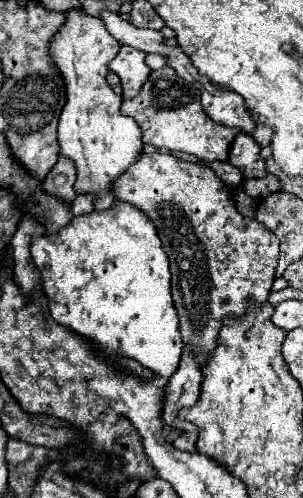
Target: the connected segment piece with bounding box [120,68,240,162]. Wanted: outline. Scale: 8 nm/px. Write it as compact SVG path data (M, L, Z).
M172 68L154 70L134 98L122 98L120 112L138 122L144 144L154 144L170 152L186 152L206 162L226 162L230 146L240 132L212 122L200 106L200 90L184 82Z

